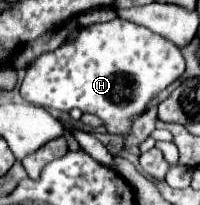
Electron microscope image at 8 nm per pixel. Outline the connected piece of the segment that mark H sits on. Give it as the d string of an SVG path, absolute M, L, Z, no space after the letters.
M118 18L82 26L76 38L66 40L58 50L34 58L22 80L20 94L30 104L58 112L80 108L104 120L108 134L124 138L150 100L182 74L184 56L180 48L144 26Z

